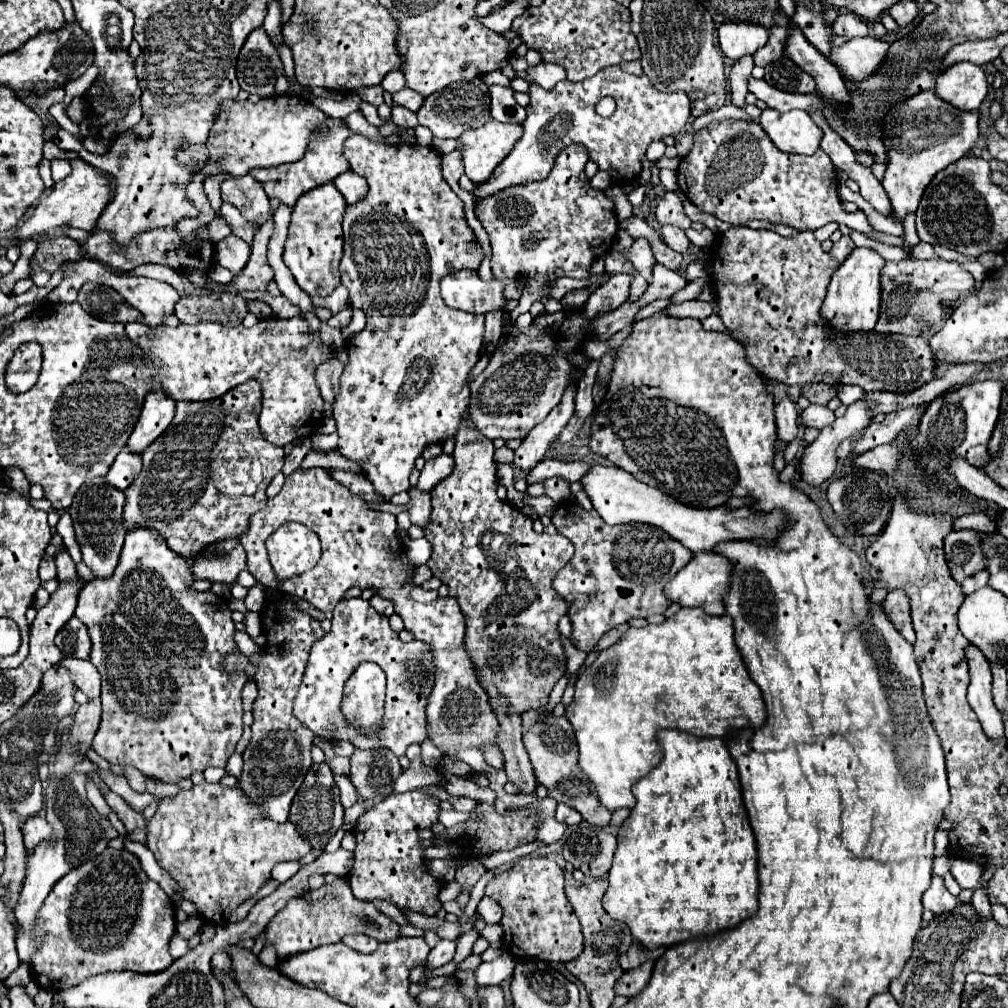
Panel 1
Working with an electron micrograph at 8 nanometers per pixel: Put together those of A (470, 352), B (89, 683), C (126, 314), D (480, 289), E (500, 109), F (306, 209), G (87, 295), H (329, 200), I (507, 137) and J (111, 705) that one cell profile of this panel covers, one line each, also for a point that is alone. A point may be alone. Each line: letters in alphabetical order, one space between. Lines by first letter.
A
B
C G
D
E
F H
I
J

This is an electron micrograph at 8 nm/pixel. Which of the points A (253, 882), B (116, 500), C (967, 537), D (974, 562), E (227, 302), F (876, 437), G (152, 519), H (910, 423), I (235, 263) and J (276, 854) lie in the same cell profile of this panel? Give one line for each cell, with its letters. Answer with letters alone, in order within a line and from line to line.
A J
B
C D
E
F H
G
I

